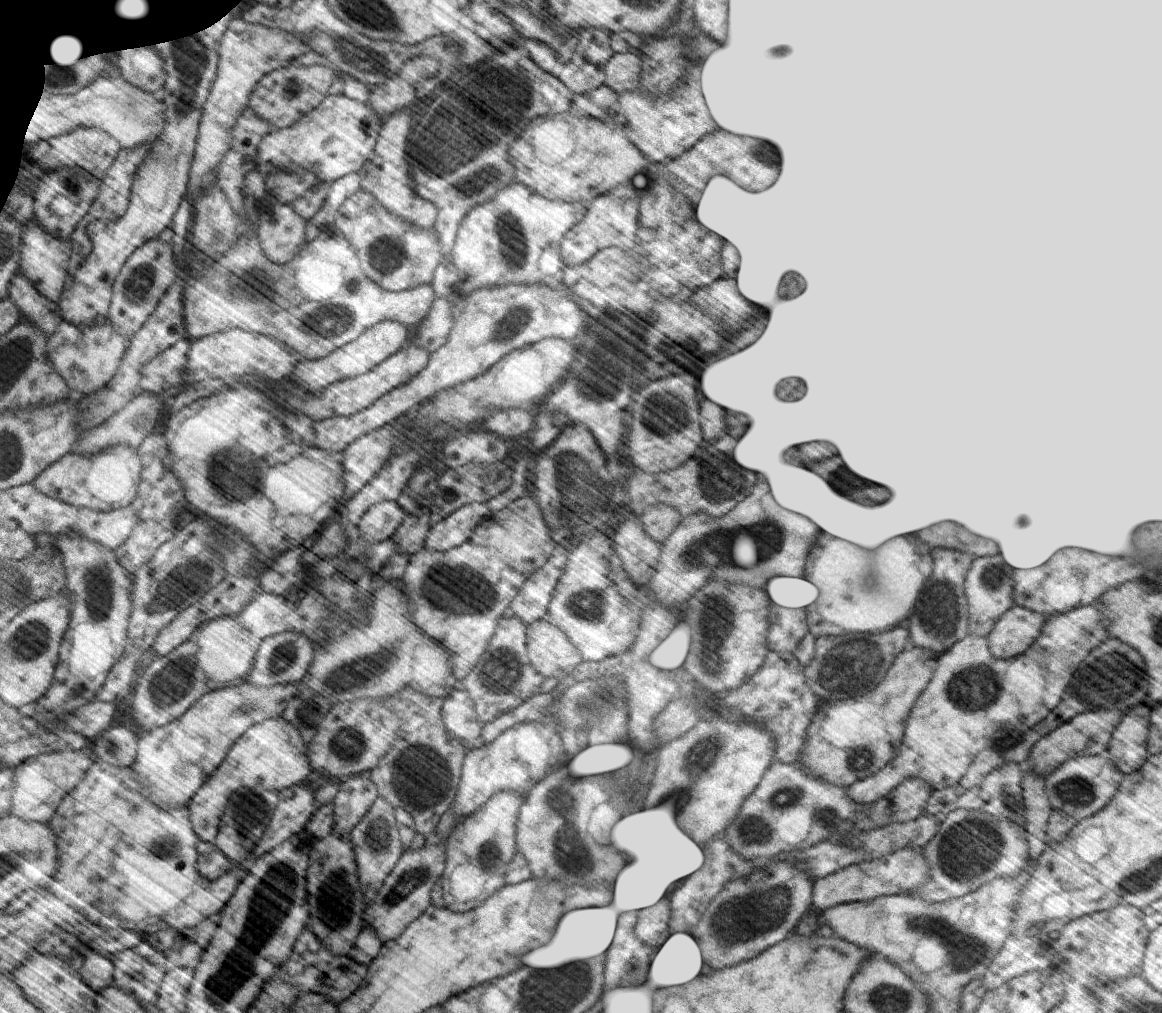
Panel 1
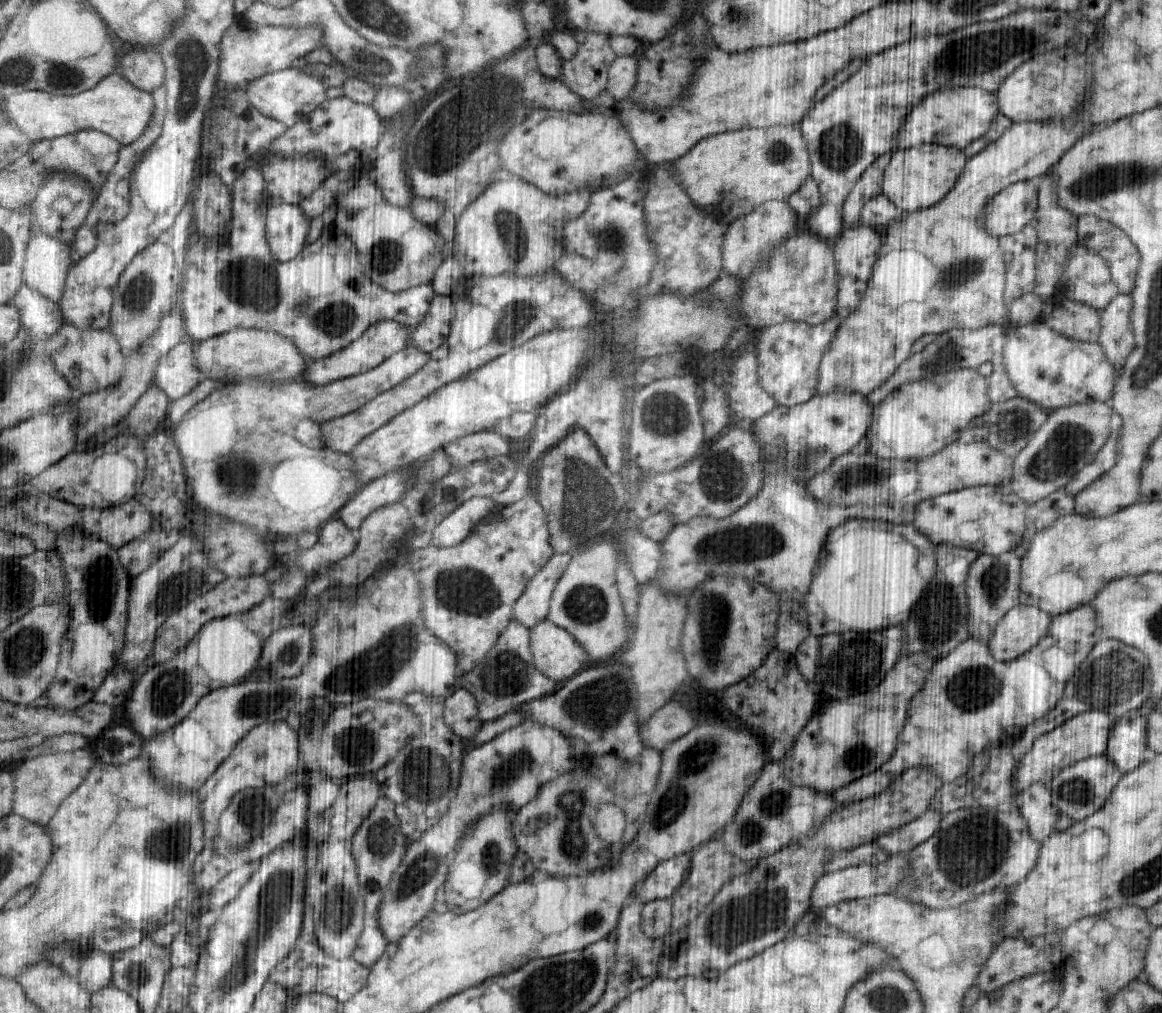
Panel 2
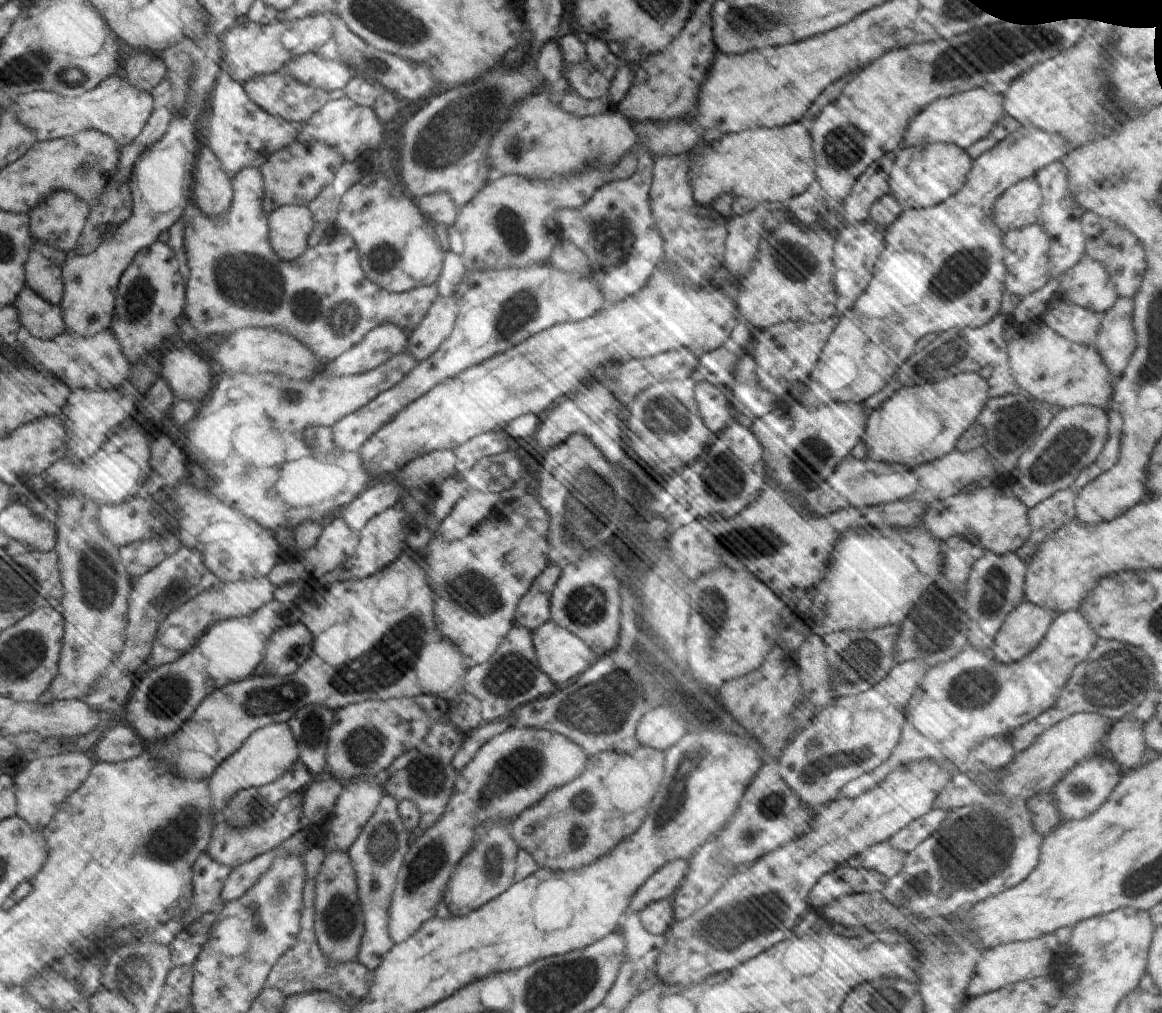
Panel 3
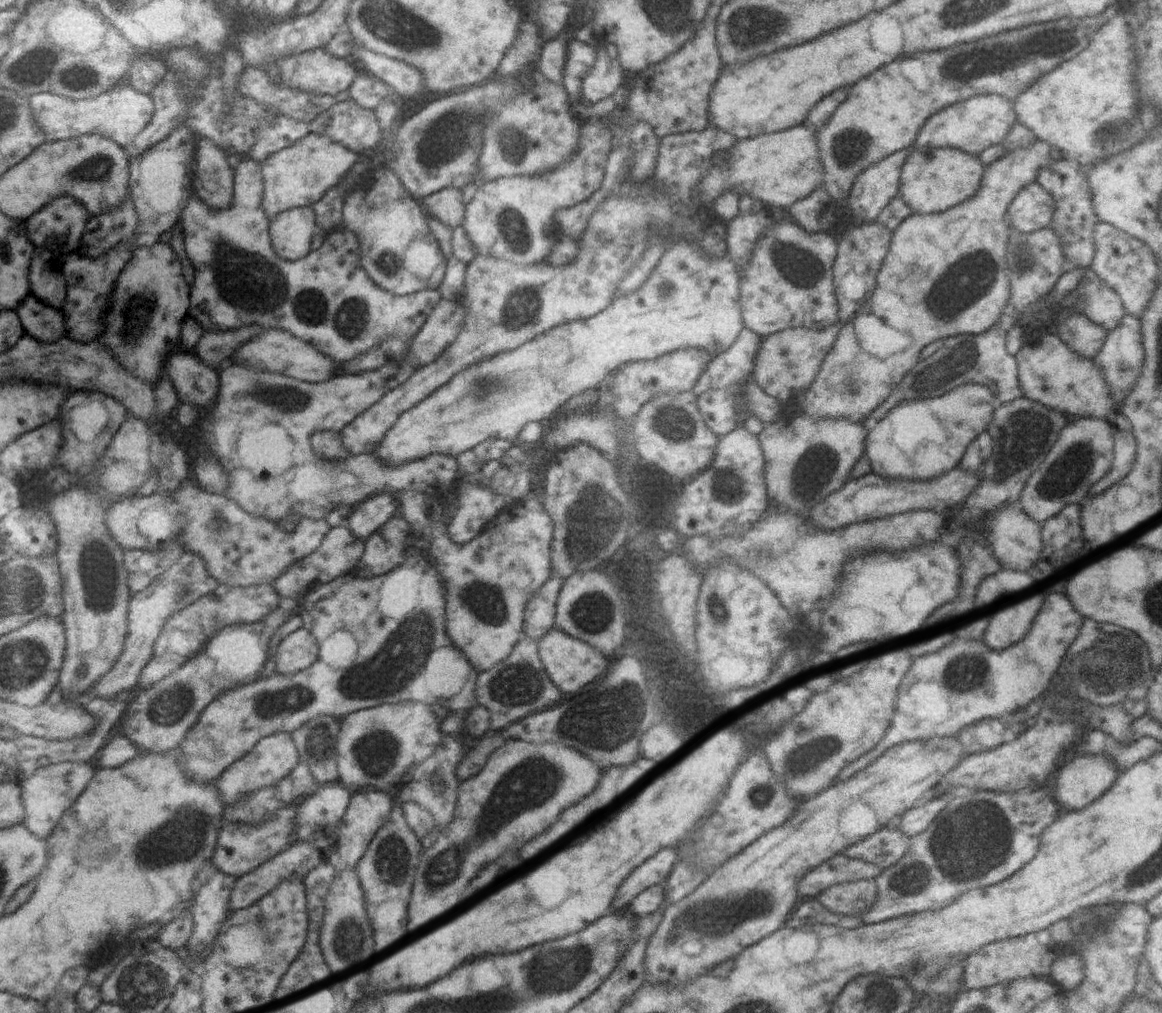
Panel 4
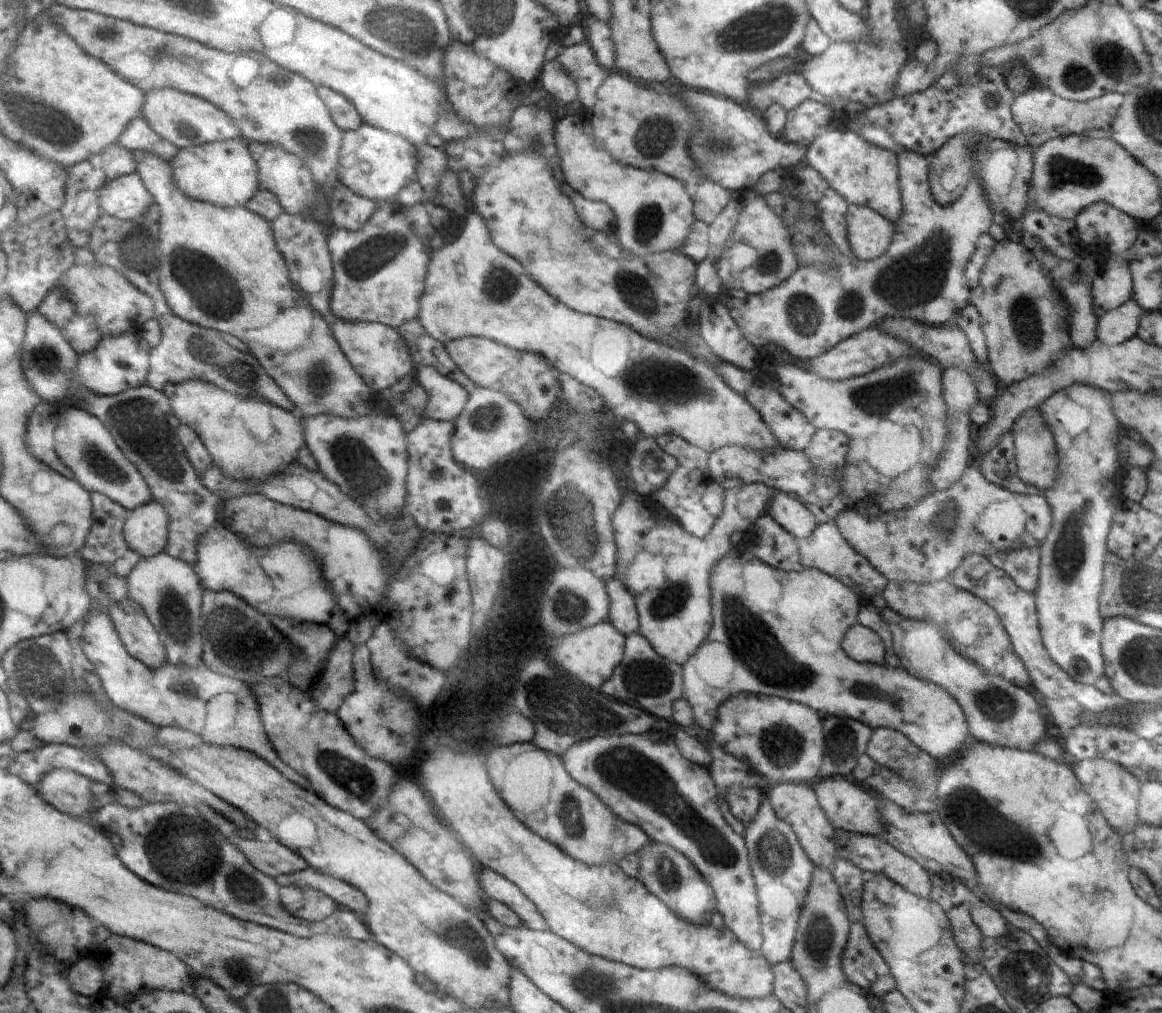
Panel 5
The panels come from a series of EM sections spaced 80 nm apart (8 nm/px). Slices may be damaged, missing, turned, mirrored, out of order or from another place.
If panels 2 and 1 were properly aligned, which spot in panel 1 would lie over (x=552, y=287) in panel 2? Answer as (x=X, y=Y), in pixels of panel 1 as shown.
(x=552, y=287)

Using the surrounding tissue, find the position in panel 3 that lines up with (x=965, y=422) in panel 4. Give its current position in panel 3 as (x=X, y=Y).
(x=959, y=412)

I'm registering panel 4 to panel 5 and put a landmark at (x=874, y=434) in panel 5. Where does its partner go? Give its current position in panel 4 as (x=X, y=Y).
(x=289, y=437)

